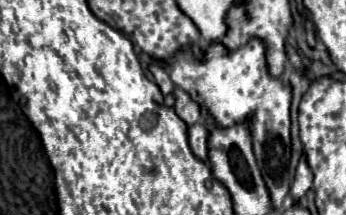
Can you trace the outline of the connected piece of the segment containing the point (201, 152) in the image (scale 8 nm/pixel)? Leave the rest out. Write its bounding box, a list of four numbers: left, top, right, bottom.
[188,122,210,162]

